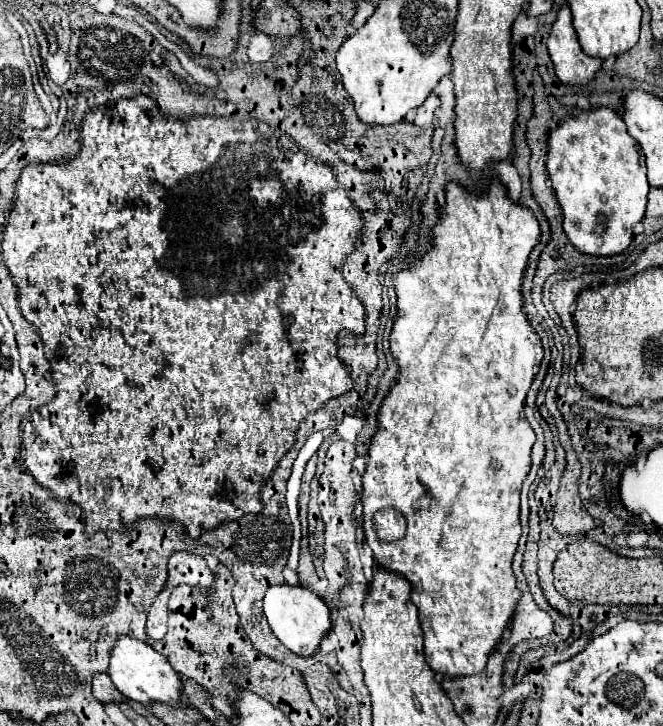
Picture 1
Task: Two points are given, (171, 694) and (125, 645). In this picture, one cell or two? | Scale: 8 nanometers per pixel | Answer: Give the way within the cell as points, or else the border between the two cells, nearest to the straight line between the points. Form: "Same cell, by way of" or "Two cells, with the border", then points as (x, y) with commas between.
Same cell, by way of (143, 677)

